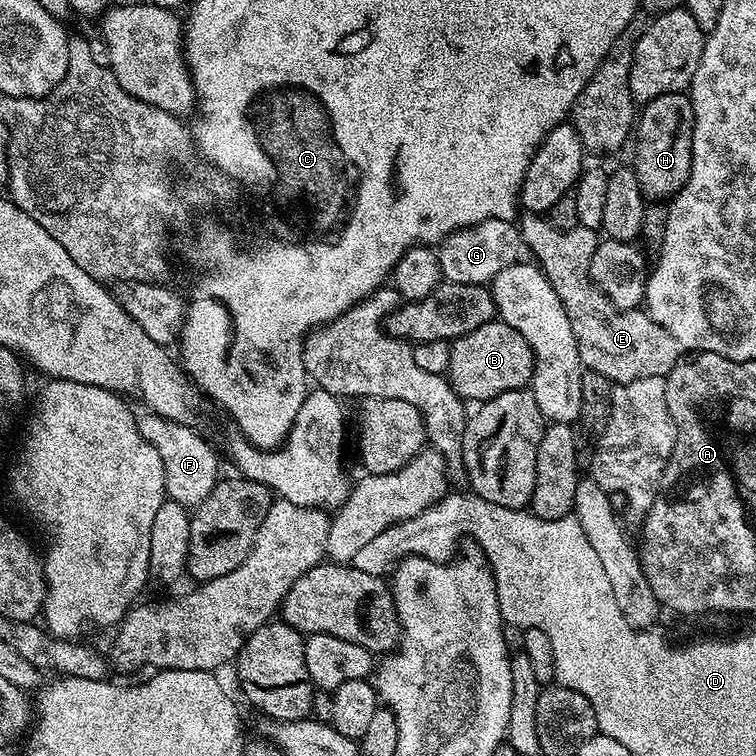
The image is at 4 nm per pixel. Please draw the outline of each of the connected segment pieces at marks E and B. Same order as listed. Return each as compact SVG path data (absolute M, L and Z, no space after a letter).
M524 212L519 217L518 227L523 247L536 255L535 263L552 283L565 307L583 367L602 374L613 385L634 382L638 378L667 376L682 355L678 338L674 338L670 330L658 326L647 311L623 312L616 308L590 278L590 258L594 258L598 243L597 229L579 226L556 229L551 220L535 212Z
M499 318L470 330L470 334L451 341L450 366L446 379L453 390L465 401L483 402L490 394L509 392L515 388L527 389L532 382L535 358L522 334Z

